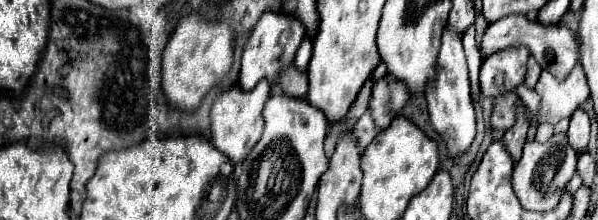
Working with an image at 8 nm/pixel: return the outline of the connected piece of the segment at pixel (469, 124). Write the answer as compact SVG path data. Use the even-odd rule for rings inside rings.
M449 25L443 29L443 35L441 35L441 49L435 63L435 75L427 83L425 101L427 101L431 125L445 141L449 155L465 151L473 143L473 137L475 137L475 113L471 105L469 73L467 73L467 61L465 61L461 37Z

